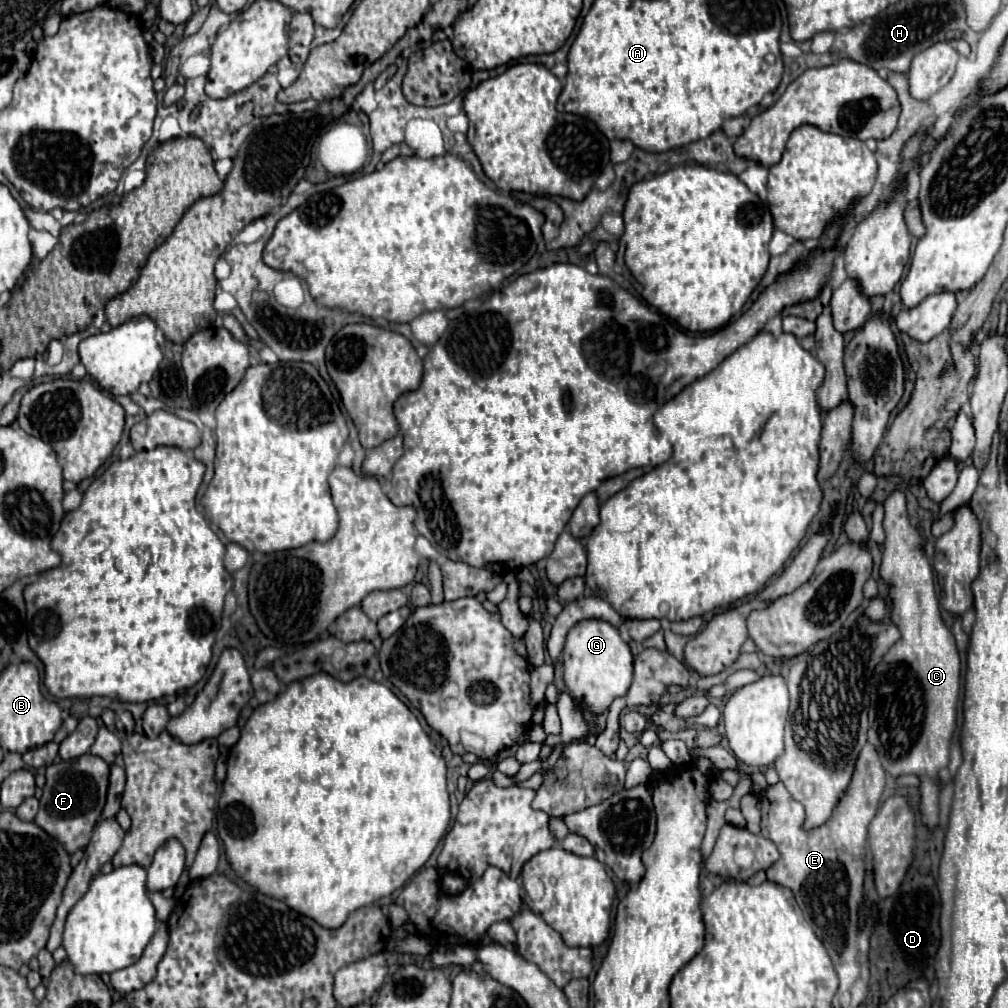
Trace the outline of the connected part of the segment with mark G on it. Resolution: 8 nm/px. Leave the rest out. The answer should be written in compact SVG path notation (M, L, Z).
M584 620L568 632L562 650L562 664L564 684L570 696L578 702L584 702L594 716L600 716L614 698L624 696L628 692L628 686L632 684L632 652L628 644L620 638L620 632L604 620Z

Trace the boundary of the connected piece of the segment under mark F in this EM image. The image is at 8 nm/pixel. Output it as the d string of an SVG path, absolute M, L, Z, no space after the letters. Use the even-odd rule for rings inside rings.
M82 754L70 762L52 762L46 768L46 784L42 788L40 810L36 814L36 824L64 846L68 854L84 850L92 838L94 826L100 820L102 808L106 804L110 766L94 754Z

